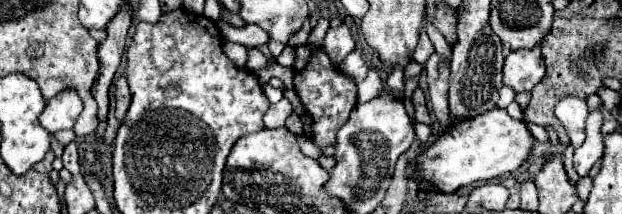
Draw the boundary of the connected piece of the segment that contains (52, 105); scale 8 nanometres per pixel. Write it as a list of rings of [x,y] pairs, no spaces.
[[[73,88],[63,90],[47,102],[43,114],[39,116],[39,122],[45,130],[51,130],[51,134],[53,134],[57,130],[73,128],[73,124],[79,118],[81,110],[83,110],[83,102],[77,96],[77,92]]]

